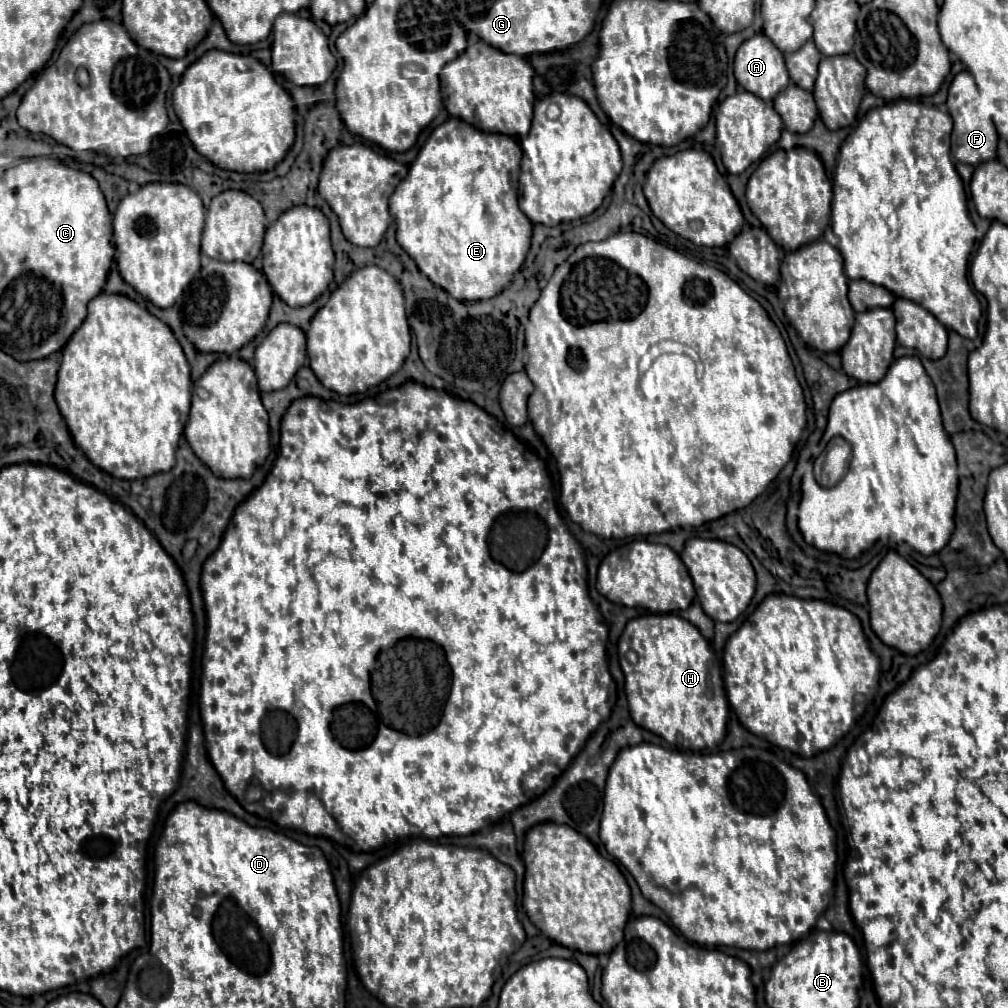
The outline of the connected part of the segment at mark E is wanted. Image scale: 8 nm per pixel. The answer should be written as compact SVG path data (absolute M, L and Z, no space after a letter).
M451 116L431 132L417 158L411 162L409 174L389 198L389 212L397 224L397 242L401 248L433 284L441 286L457 300L487 300L499 294L525 262L533 226L517 204L521 154L521 146L513 136L483 132Z

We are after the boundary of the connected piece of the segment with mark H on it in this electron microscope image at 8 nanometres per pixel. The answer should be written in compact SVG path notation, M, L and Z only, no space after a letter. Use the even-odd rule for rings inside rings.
M643 614L627 622L619 638L619 662L625 674L625 692L633 722L637 726L655 732L669 744L685 750L705 750L715 748L725 736L725 724L729 714L729 702L721 678L721 662L711 652L709 642L701 632L685 618L675 614ZM627 650L637 654L637 664L629 664L625 658Z

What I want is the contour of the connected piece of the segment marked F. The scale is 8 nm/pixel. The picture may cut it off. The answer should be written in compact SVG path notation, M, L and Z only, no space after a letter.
M963 70L959 72L951 86L949 86L949 94L947 94L947 112L953 118L953 134L951 134L951 156L961 163L971 166L977 166L979 162L991 160L995 158L998 142L1001 138L995 128L995 122L989 114L989 110L985 108L985 102L979 96L979 88L975 86L973 76Z

